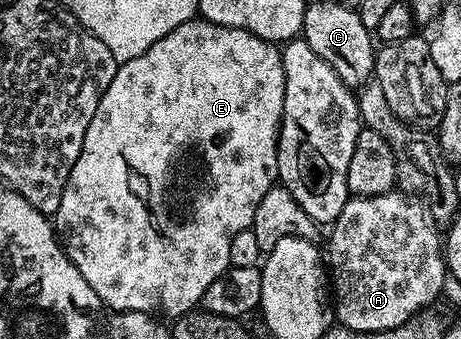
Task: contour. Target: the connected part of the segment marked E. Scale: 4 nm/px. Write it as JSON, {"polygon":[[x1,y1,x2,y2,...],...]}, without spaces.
{"polygon":[[204,20,179,24,179,28,155,40,145,52,135,56,135,60,127,60,118,65,111,84,101,94,95,116,91,116,91,124,87,124,79,160,75,160,71,176,67,176,67,184,63,188,63,196,55,215,55,233,62,250,69,257,69,262,79,270,83,280,91,284,95,296,99,296,99,300,108,309,150,316,166,314,169,320,176,320,182,314,190,313,200,303,207,288,211,288,217,277,229,269,231,240,235,240,239,232,252,227,259,200,277,178,277,135,284,91,285,73,281,64,281,50,274,43,265,42,246,30,216,26]]}

